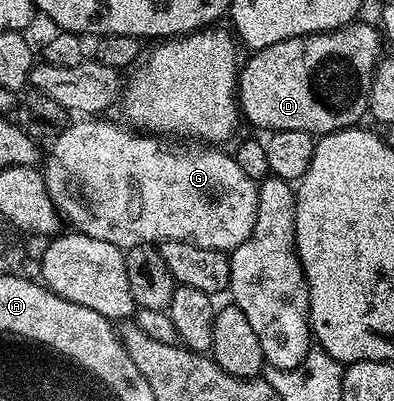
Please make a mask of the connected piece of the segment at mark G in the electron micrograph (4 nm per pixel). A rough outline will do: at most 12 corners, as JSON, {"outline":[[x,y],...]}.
{"outline":[[80,118],[42,164],[75,231],[231,253],[235,155]]}

